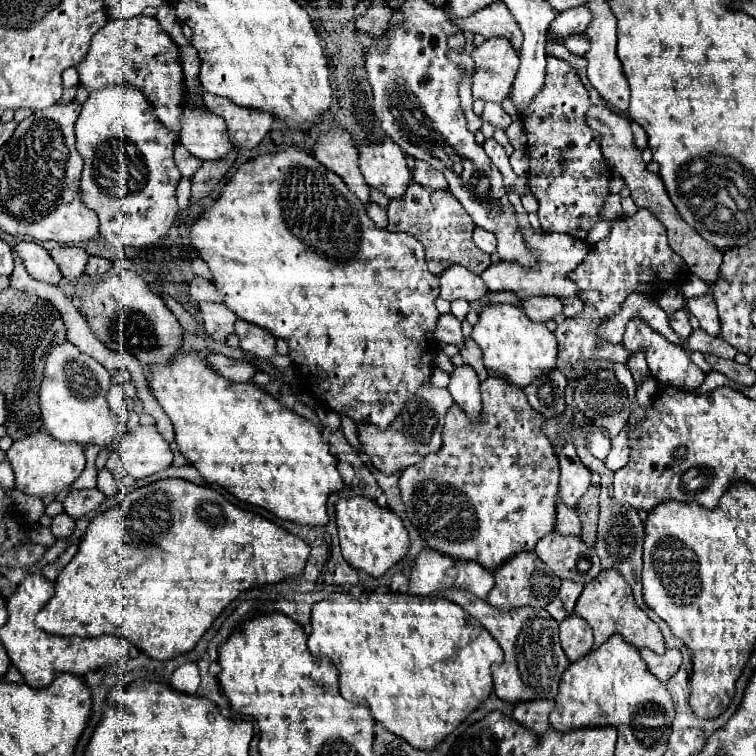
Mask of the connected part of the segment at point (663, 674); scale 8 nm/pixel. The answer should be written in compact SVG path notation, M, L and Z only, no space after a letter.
M642 648L640 654L642 654L642 660L648 664L650 672L660 682L668 682L682 664L682 654L676 648L668 648L664 654L656 654L656 652L650 652L648 648Z

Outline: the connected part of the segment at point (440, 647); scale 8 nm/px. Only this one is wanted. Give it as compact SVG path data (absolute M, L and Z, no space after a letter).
M334 592L330 594L330 598L320 600L312 606L310 624L312 624L312 634L308 636L308 650L312 654L328 656L336 664L342 696L356 704L366 702L376 722L380 722L384 728L388 728L396 736L402 736L406 742L414 744L414 748L434 748L438 740L444 740L472 710L476 710L480 702L488 698L492 692L492 674L490 674L492 664L502 662L502 648L494 640L494 636L490 636L490 632L486 632L486 628L482 628L482 624L478 624L478 620L474 620L464 608L460 608L458 604L442 596L412 596L412 594L400 594L400 592L364 592L360 598L354 598L348 592Z

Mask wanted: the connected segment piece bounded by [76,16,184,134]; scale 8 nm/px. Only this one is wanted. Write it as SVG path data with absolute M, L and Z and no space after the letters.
M134 16L128 20L110 18L104 28L100 28L92 40L90 50L76 66L80 74L80 84L88 90L102 88L108 84L132 84L140 88L146 98L156 108L156 114L164 126L178 134L180 108L184 104L184 78L178 60L178 46L172 38L160 30L156 18Z

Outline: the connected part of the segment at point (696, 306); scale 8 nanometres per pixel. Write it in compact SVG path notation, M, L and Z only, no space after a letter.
M712 294L686 298L686 308L698 318L702 330L706 330L712 336L720 334L720 320L718 320L718 312L716 312L716 304L714 304Z

